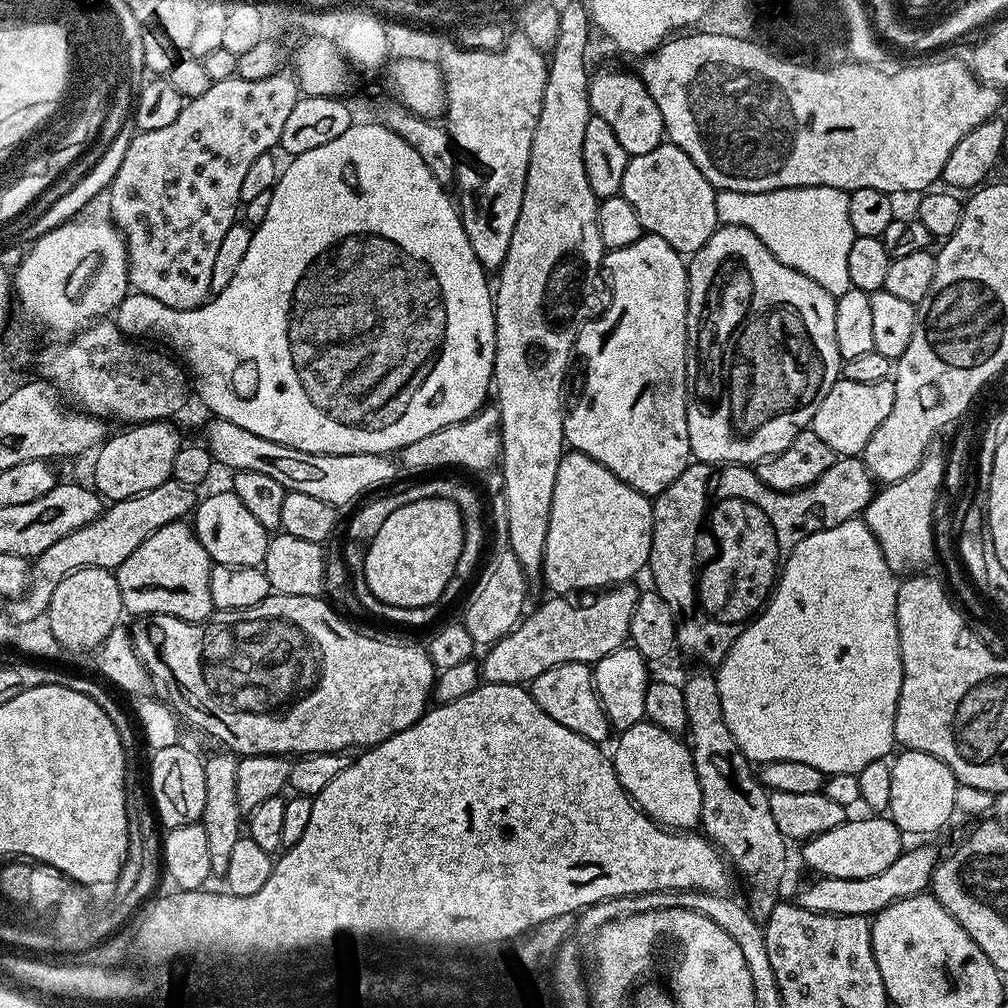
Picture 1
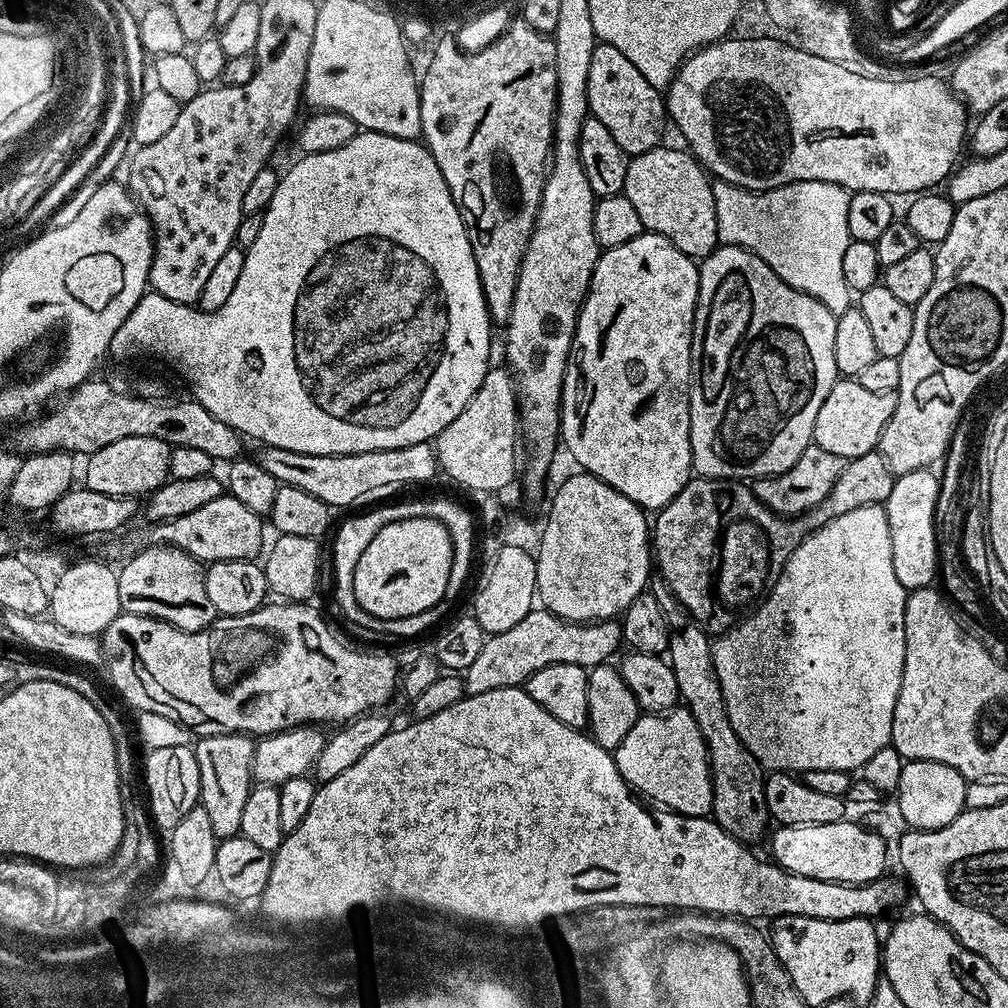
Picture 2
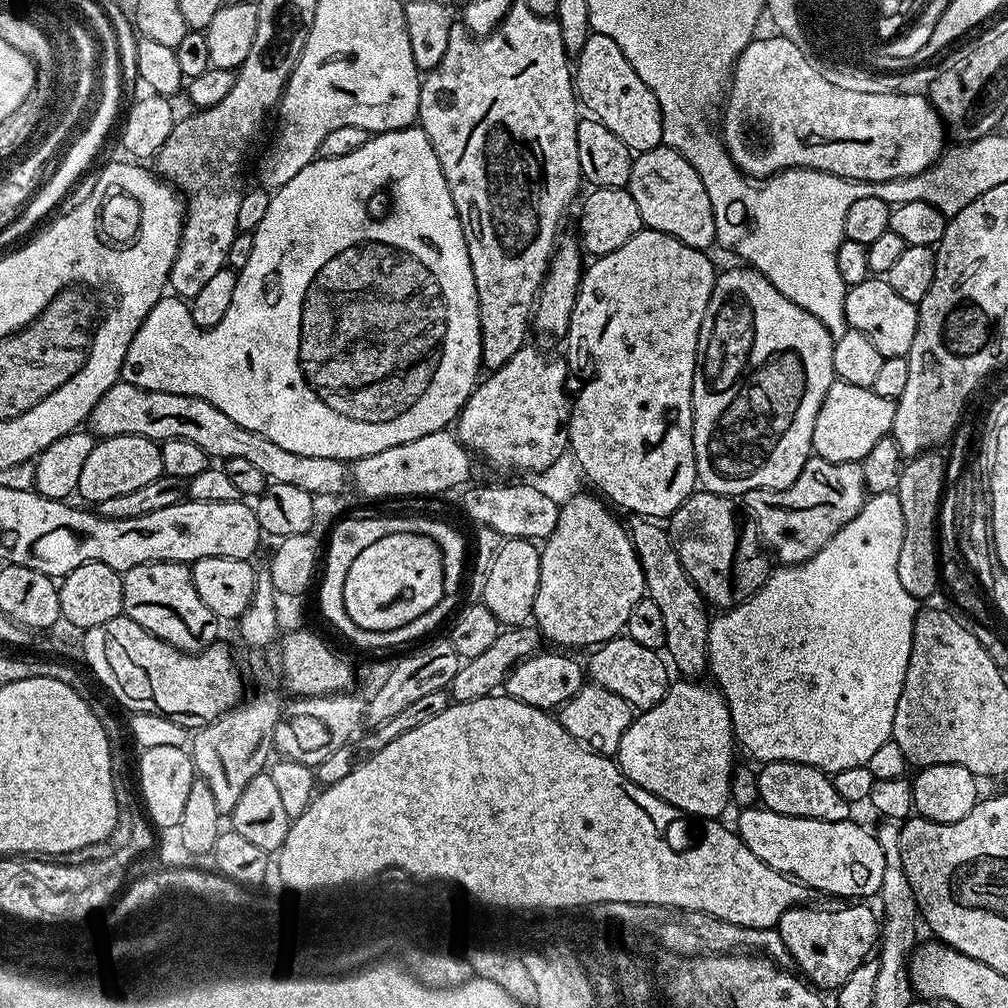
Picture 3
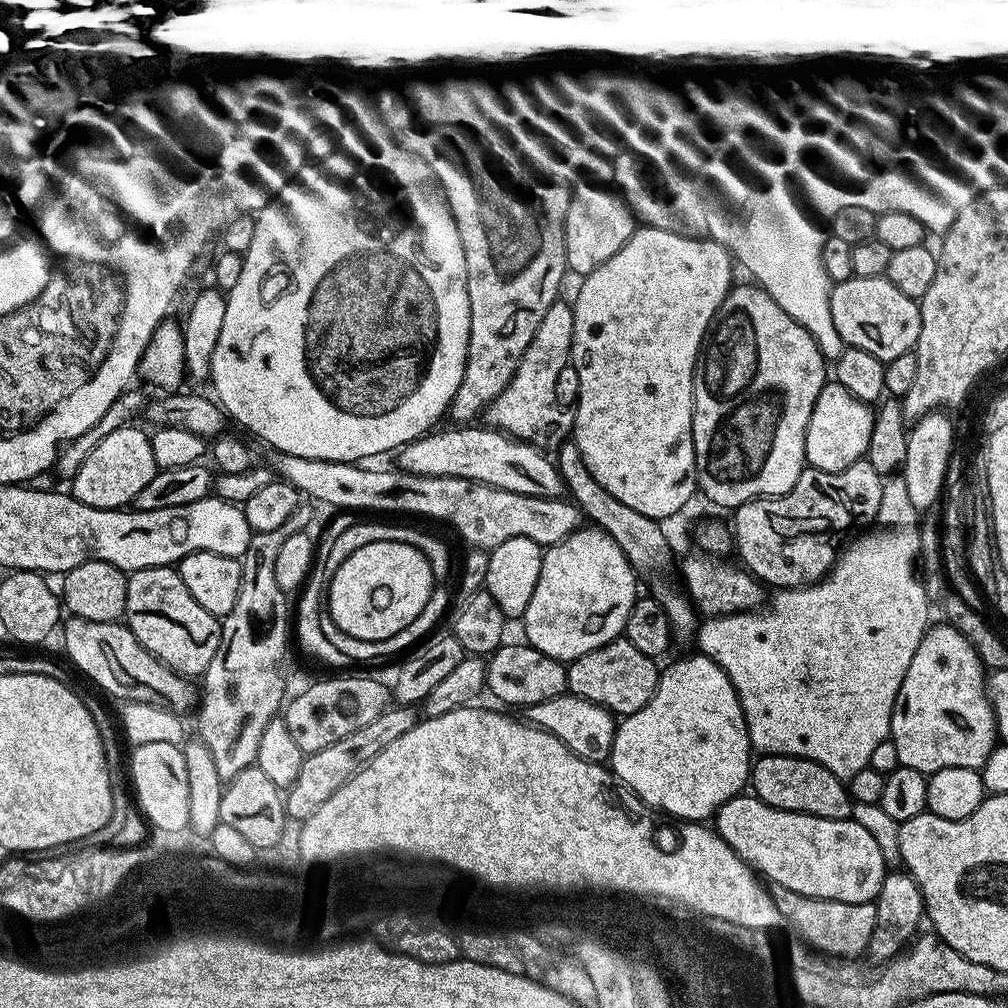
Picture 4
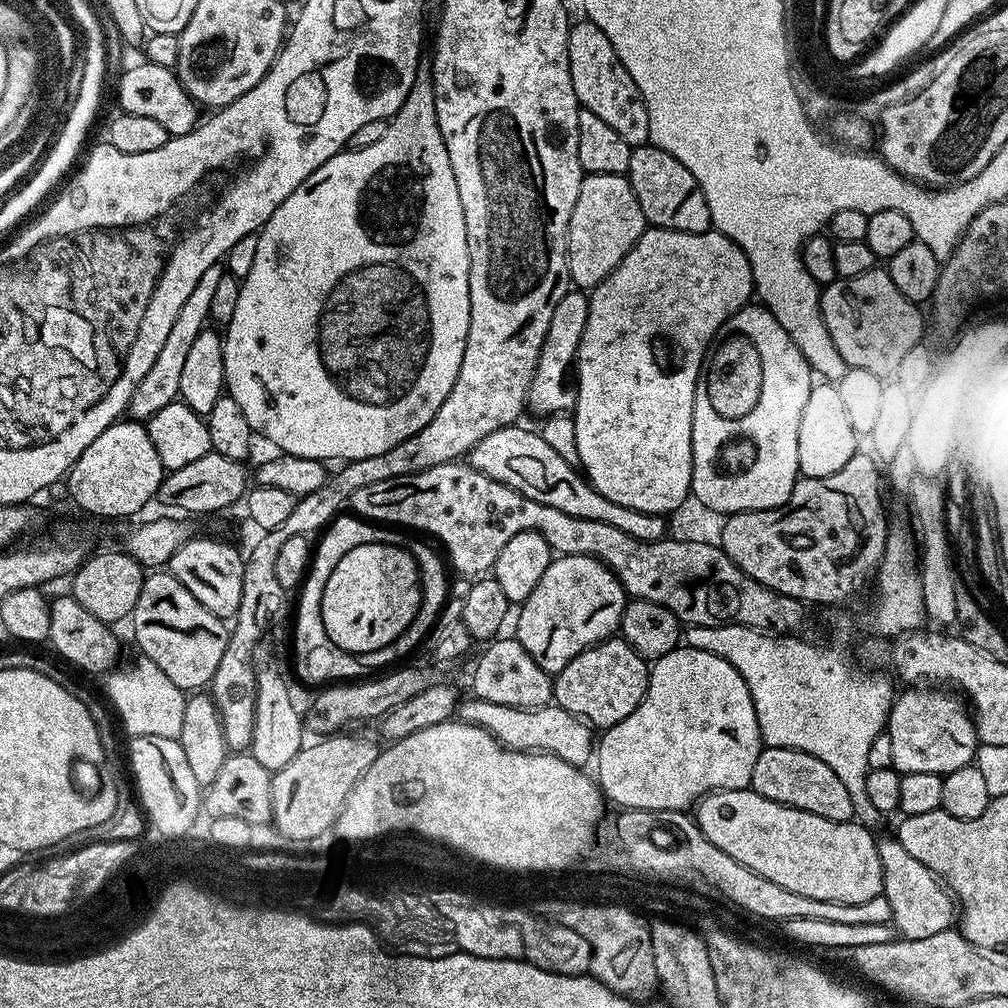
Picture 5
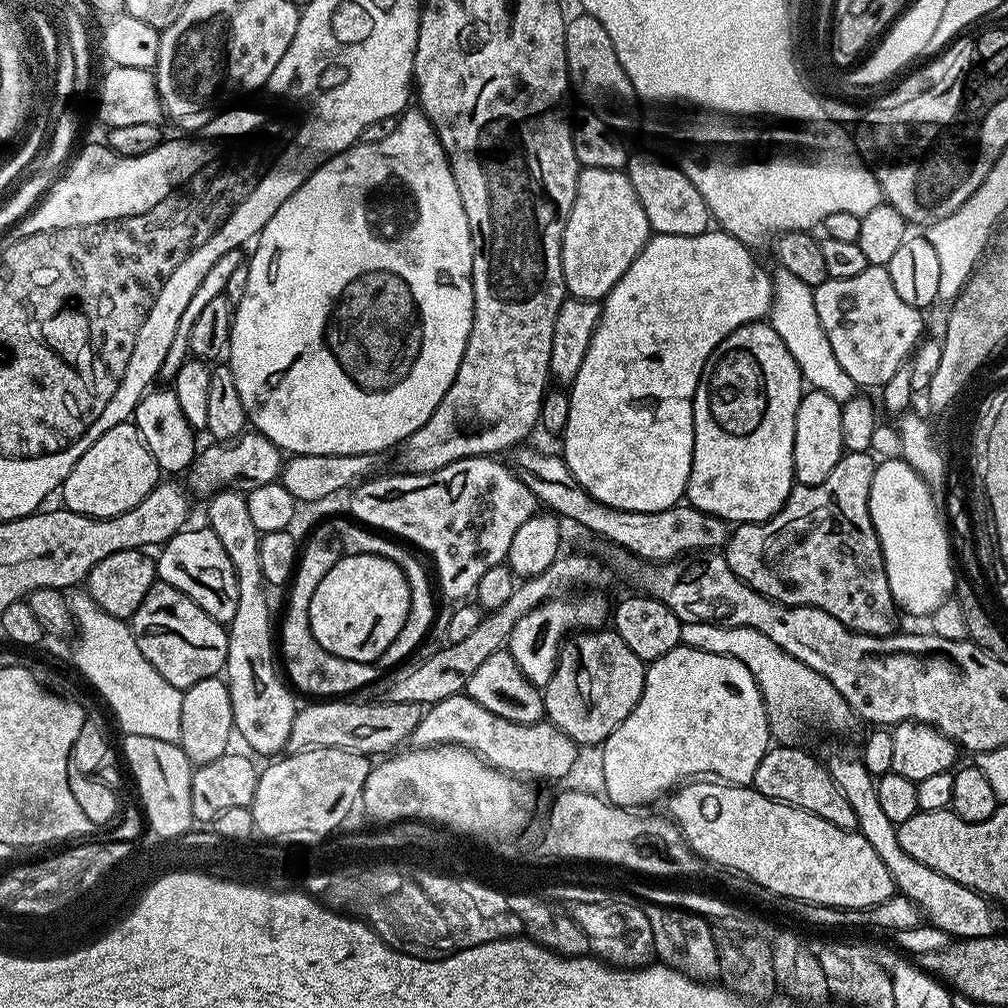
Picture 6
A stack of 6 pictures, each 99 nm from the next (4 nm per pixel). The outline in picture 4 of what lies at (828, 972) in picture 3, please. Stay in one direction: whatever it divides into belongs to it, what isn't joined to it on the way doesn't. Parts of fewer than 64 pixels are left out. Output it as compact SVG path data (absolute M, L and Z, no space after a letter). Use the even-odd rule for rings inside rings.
M779 886L771 889L772 901L776 903L779 915L789 920L797 928L799 939L812 948L837 958L856 958L867 953L870 934L874 934L876 922L876 905L851 904L837 900L815 900L809 896L798 894L794 890L786 890Z

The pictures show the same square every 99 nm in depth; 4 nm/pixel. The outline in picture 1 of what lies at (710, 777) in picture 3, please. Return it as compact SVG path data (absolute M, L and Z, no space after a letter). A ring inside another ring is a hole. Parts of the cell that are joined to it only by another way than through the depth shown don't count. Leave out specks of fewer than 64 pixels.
M641 722L619 733L616 753L611 753L618 782L632 801L657 824L669 830L692 830L701 823L702 790L692 761L692 749L674 732Z

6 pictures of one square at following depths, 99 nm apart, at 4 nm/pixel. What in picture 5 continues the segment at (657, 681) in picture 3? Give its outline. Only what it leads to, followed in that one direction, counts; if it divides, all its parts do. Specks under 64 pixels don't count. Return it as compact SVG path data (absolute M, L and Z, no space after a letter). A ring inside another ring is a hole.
M609 638L582 650L577 656L570 658L570 662L566 662L561 672L555 673L552 698L558 707L568 710L580 720L585 720L593 729L612 728L618 722L622 722L622 718L634 714L634 710L644 701L649 671L649 661L643 660L623 638Z

